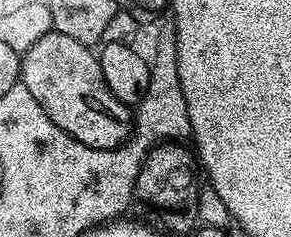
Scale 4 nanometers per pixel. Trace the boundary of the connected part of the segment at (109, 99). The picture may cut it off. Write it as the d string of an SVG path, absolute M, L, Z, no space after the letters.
M47 30L21 56L21 82L65 134L90 148L119 148L133 135L133 112L109 90L98 55L65 33Z

